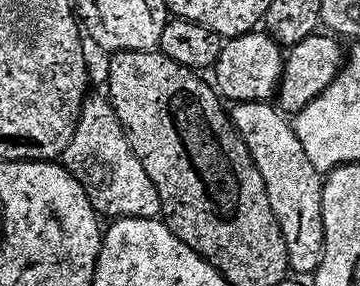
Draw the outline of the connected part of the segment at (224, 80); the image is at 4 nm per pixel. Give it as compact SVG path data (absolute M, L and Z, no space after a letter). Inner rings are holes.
M256 34L238 35L234 39L227 40L221 46L220 57L214 64L214 72L216 71L215 90L225 100L228 98L229 104L258 103L271 100L279 86L280 76L284 72L285 60L281 44L269 34Z

